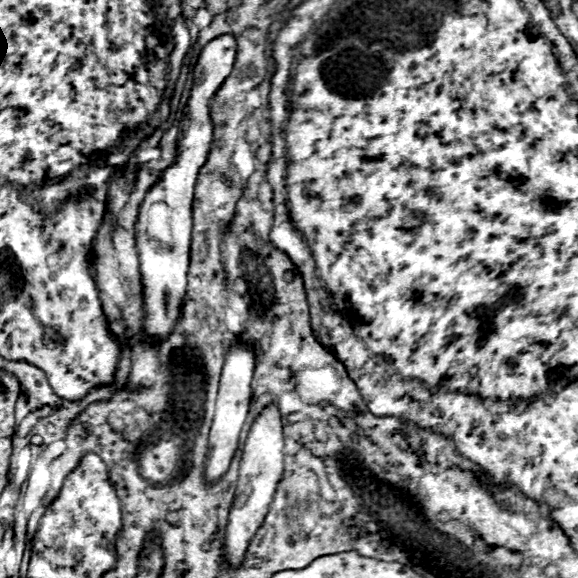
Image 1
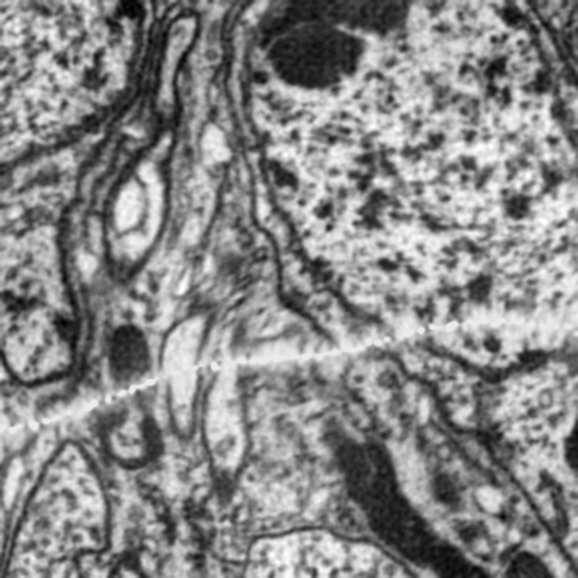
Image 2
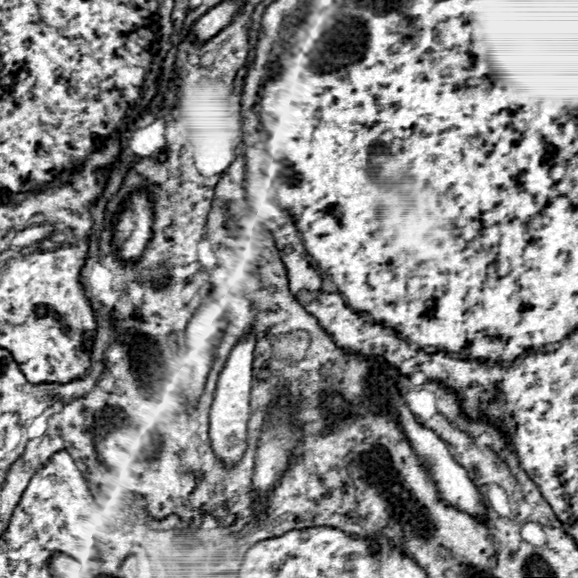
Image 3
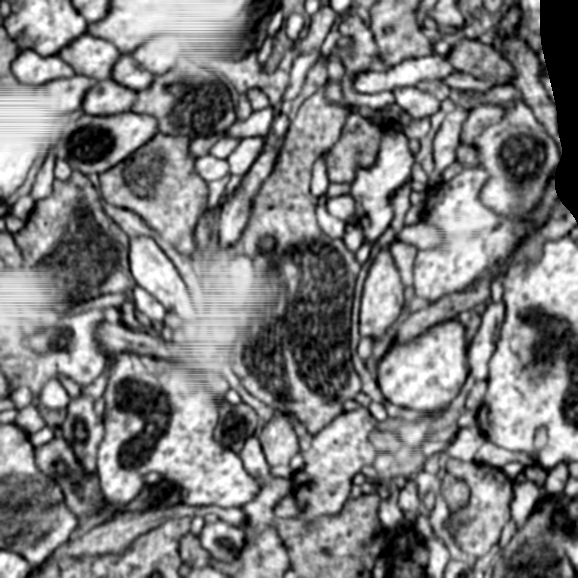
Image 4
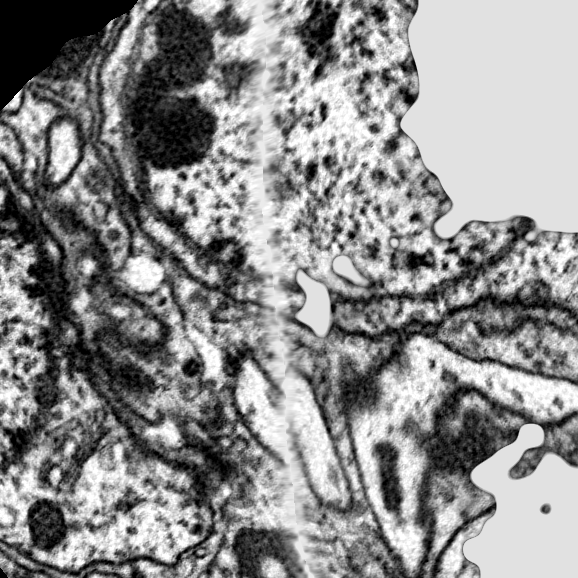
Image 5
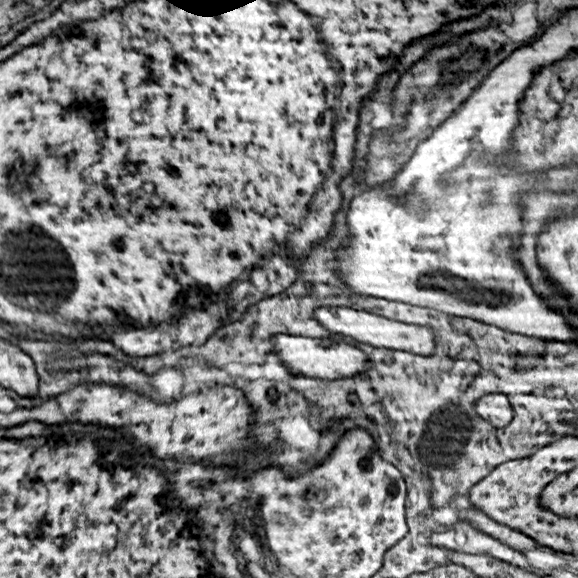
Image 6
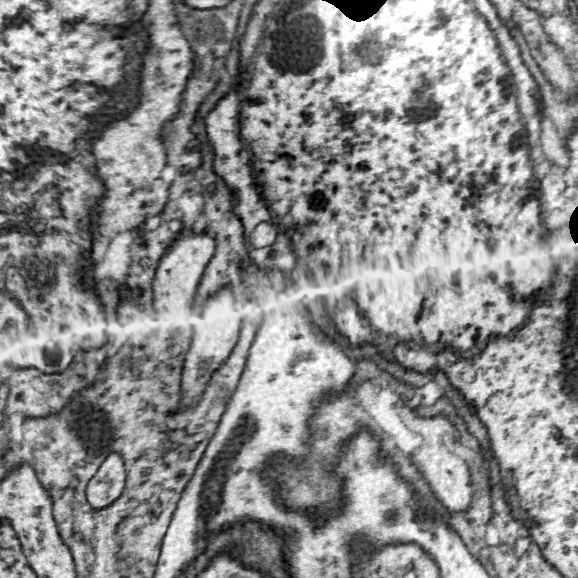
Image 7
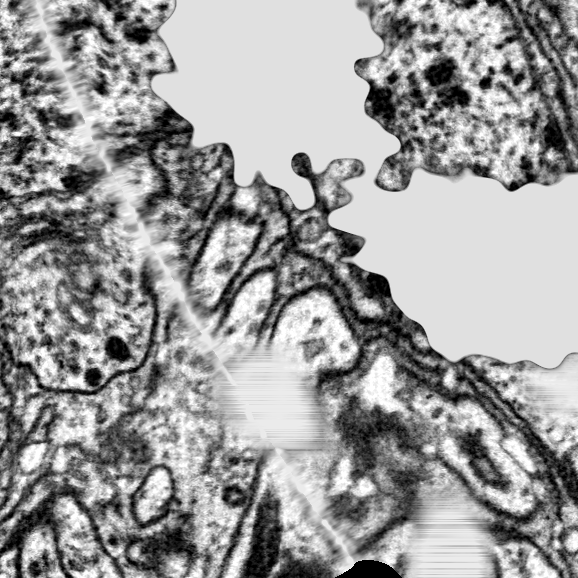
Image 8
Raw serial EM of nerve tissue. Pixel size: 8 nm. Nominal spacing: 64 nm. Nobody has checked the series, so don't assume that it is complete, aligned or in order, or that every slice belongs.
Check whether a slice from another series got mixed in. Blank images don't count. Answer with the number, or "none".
4

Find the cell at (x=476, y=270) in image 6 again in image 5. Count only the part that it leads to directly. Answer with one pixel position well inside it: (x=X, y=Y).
(x=394, y=433)

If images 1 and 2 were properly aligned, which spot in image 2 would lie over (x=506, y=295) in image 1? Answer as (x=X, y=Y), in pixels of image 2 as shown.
(x=472, y=284)

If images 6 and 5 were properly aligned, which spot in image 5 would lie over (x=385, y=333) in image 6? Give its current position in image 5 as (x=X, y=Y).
(x=311, y=436)

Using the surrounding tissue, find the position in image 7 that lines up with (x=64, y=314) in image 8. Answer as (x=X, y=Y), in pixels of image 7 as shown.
(x=16, y=302)

